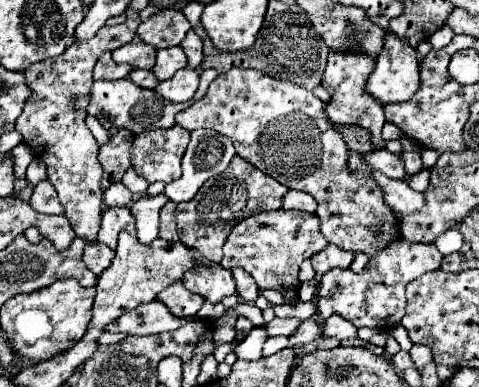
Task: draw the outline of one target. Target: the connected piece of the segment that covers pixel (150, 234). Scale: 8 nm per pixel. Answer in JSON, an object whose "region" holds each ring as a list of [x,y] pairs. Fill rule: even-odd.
{"region":[[[164,193],[160,195],[142,195],[138,197],[130,211],[136,219],[136,231],[140,243],[150,243],[158,237],[158,225],[160,225],[160,209],[168,203],[168,197]]]}

